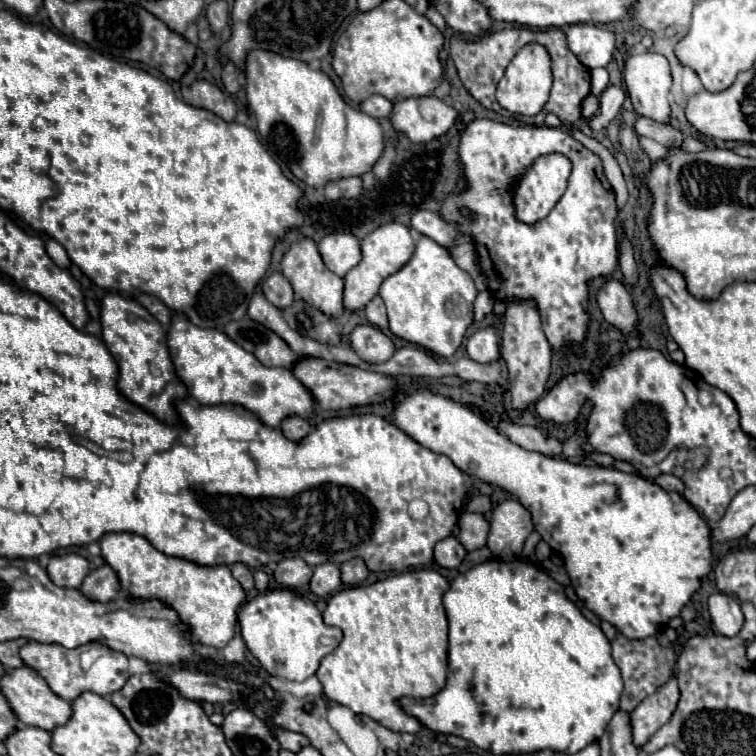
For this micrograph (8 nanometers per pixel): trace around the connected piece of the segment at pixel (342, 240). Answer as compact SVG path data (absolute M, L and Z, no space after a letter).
M337 232L325 236L319 242L319 252L325 266L341 278L361 262L361 242L353 232Z

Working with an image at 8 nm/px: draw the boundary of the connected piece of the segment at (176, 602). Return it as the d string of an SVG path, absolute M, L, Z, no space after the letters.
M131 533L105 534L99 546L103 560L115 570L121 590L127 592L129 598L161 600L165 606L171 606L189 628L195 644L221 650L233 638L237 608L245 600L245 592L225 564L199 566L183 558L167 556L155 550L142 536Z

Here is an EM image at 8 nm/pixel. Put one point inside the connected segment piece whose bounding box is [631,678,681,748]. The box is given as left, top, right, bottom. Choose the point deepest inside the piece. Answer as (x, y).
(654, 711)

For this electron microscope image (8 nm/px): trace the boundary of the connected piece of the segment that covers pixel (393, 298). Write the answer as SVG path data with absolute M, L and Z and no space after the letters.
M421 236L411 260L381 284L379 296L387 306L389 330L395 336L449 358L459 348L473 320L477 292L473 278L453 262L447 250L435 240Z

